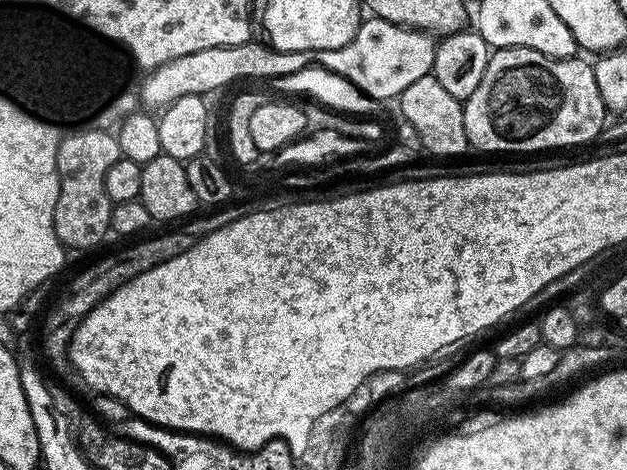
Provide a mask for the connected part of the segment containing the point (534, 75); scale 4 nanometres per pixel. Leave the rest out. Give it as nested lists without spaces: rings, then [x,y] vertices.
[[[499,47],[491,54],[488,69],[484,69],[484,77],[480,77],[476,93],[464,100],[462,112],[470,147],[478,153],[577,149],[593,144],[593,139],[601,133],[608,118],[604,101],[600,101],[600,89],[596,89],[593,66],[589,62],[585,63],[582,57],[553,59],[544,57],[544,53],[519,47]]]

